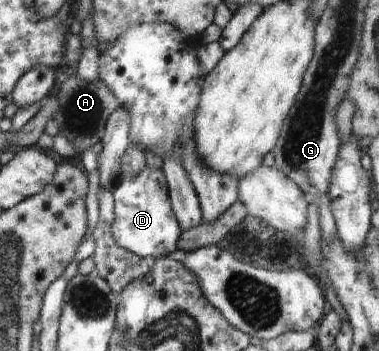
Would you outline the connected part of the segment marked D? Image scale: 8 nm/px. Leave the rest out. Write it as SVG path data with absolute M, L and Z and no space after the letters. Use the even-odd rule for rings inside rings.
M146 165L141 173L119 182L111 192L114 197L112 236L115 243L150 261L171 257L170 253L178 249L182 229L173 211L168 183L162 170Z

